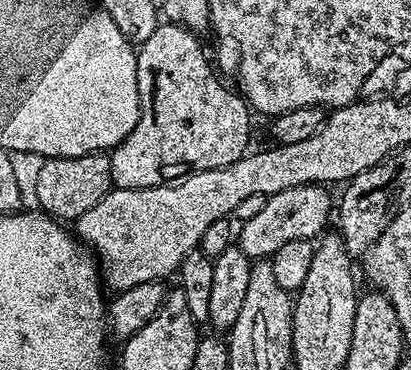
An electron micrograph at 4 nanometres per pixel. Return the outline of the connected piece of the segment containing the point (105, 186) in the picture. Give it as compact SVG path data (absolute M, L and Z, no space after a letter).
M88 153L78 157L50 157L43 163L38 183L38 210L62 223L76 223L83 211L91 211L103 195L114 188L111 163L105 153Z

